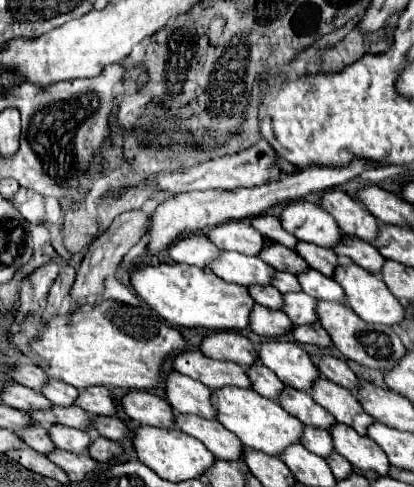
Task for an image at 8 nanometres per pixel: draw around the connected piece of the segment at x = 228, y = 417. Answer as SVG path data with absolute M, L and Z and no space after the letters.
M237 386L213 390L213 404L217 406L217 414L219 414L217 420L227 430L231 430L235 436L239 436L239 440L247 448L265 452L269 456L281 456L281 452L285 452L285 448L289 448L291 444L297 444L301 440L301 432L305 430L305 424L301 424L301 420L297 420L295 416L289 416L289 412L285 412L275 400L263 398L261 394L257 394L253 390L245 390L245 388L237 388Z

